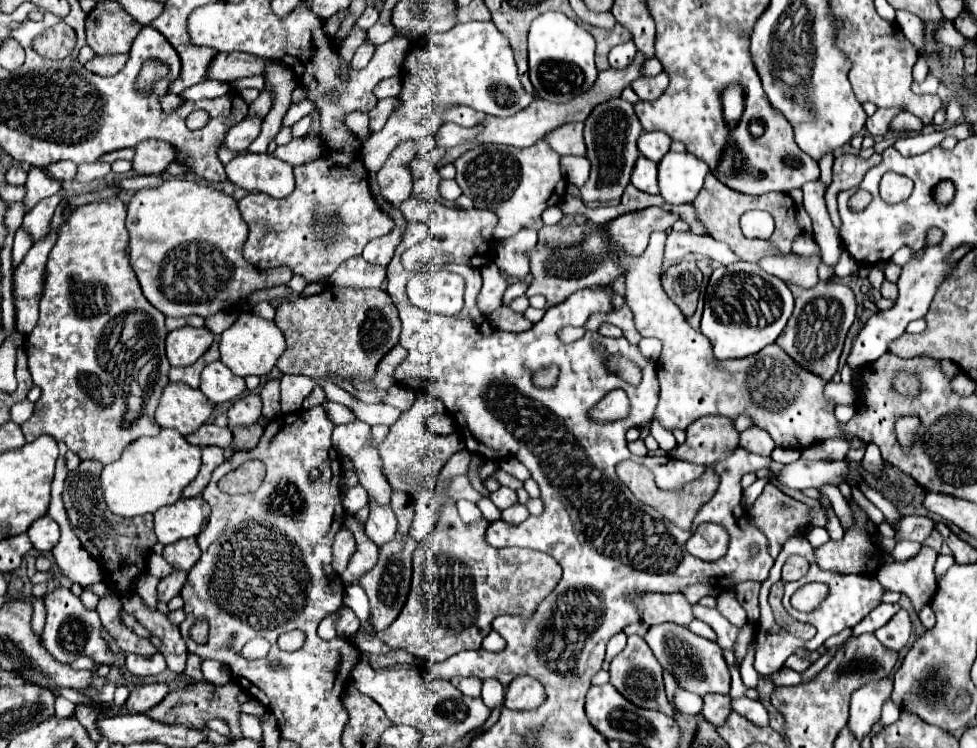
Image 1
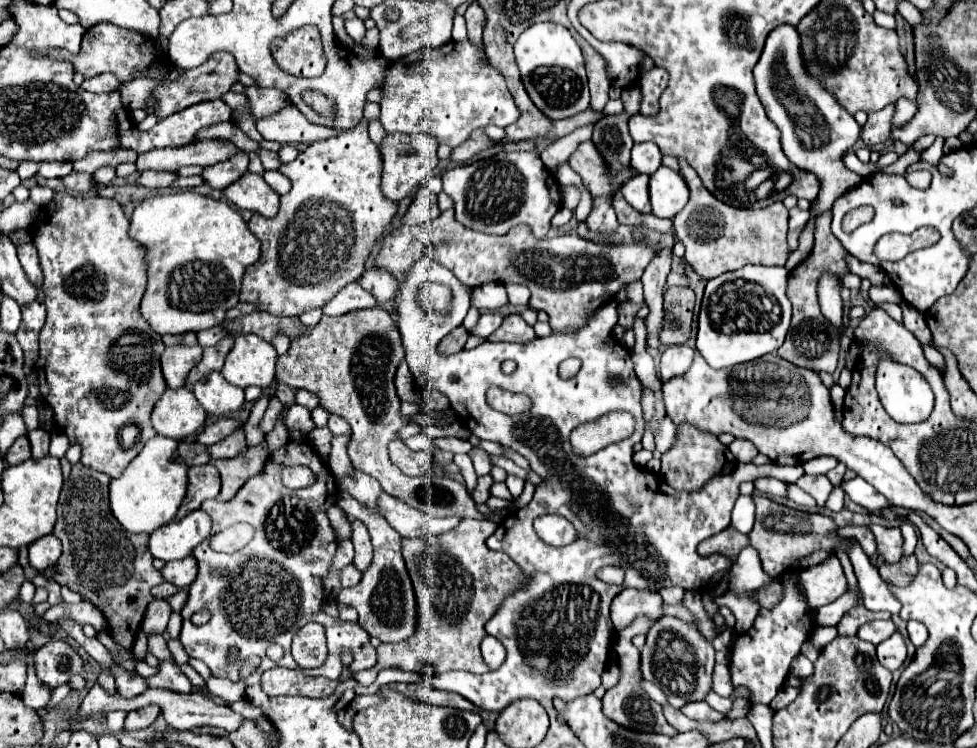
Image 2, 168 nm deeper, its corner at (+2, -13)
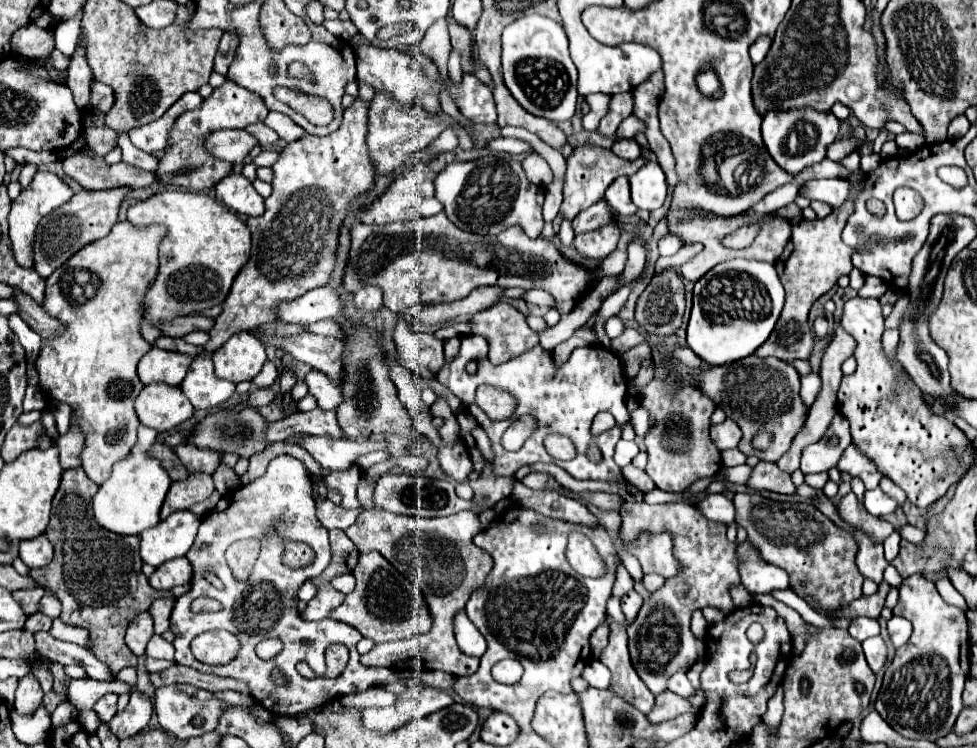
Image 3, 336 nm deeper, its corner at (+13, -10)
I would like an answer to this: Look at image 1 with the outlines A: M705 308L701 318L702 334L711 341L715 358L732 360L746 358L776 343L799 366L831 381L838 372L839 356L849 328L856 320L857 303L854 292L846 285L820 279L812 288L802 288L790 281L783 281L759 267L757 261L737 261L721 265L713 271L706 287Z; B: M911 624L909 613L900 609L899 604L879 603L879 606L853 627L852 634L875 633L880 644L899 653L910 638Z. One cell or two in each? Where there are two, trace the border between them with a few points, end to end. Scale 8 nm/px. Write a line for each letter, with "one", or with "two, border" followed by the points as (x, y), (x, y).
A: two, border (786, 281), (786, 286), (793, 297), (793, 309), (782, 331), (776, 337), (776, 342)
B: two, border (900, 609), (887, 622), (874, 632)

